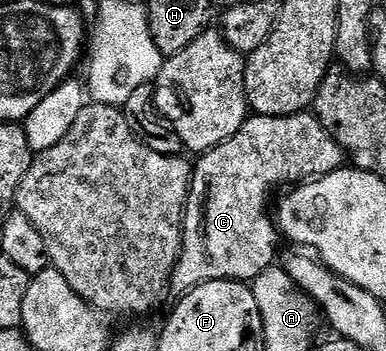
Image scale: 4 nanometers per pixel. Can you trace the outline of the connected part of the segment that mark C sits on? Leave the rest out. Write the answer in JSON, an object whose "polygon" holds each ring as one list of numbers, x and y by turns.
{"polygon":[[301,113,298,115,283,115,282,117,270,117,269,115,253,114,242,125,242,129,238,129,238,133,234,133,234,137,230,137,226,141,222,141,222,145,218,145,214,149,203,152,199,156,200,160,195,160,192,169,192,184,188,190,188,205,184,208,184,240,180,246,180,259,176,262,176,268,172,274,172,282,170,284,171,294,179,297,185,295,188,291,193,291,200,283,209,283,215,279,234,279,237,281,253,281,265,269,273,266,278,259,278,251,276,255,276,239,278,240,278,227,268,216,268,198,272,195,275,187,280,187,283,183,292,182,292,185,299,184,301,181,311,181,319,176,328,175,331,171,338,171,345,166,346,156,343,149,334,141,334,137,330,137,330,133,322,126,320,120,312,113]]}

